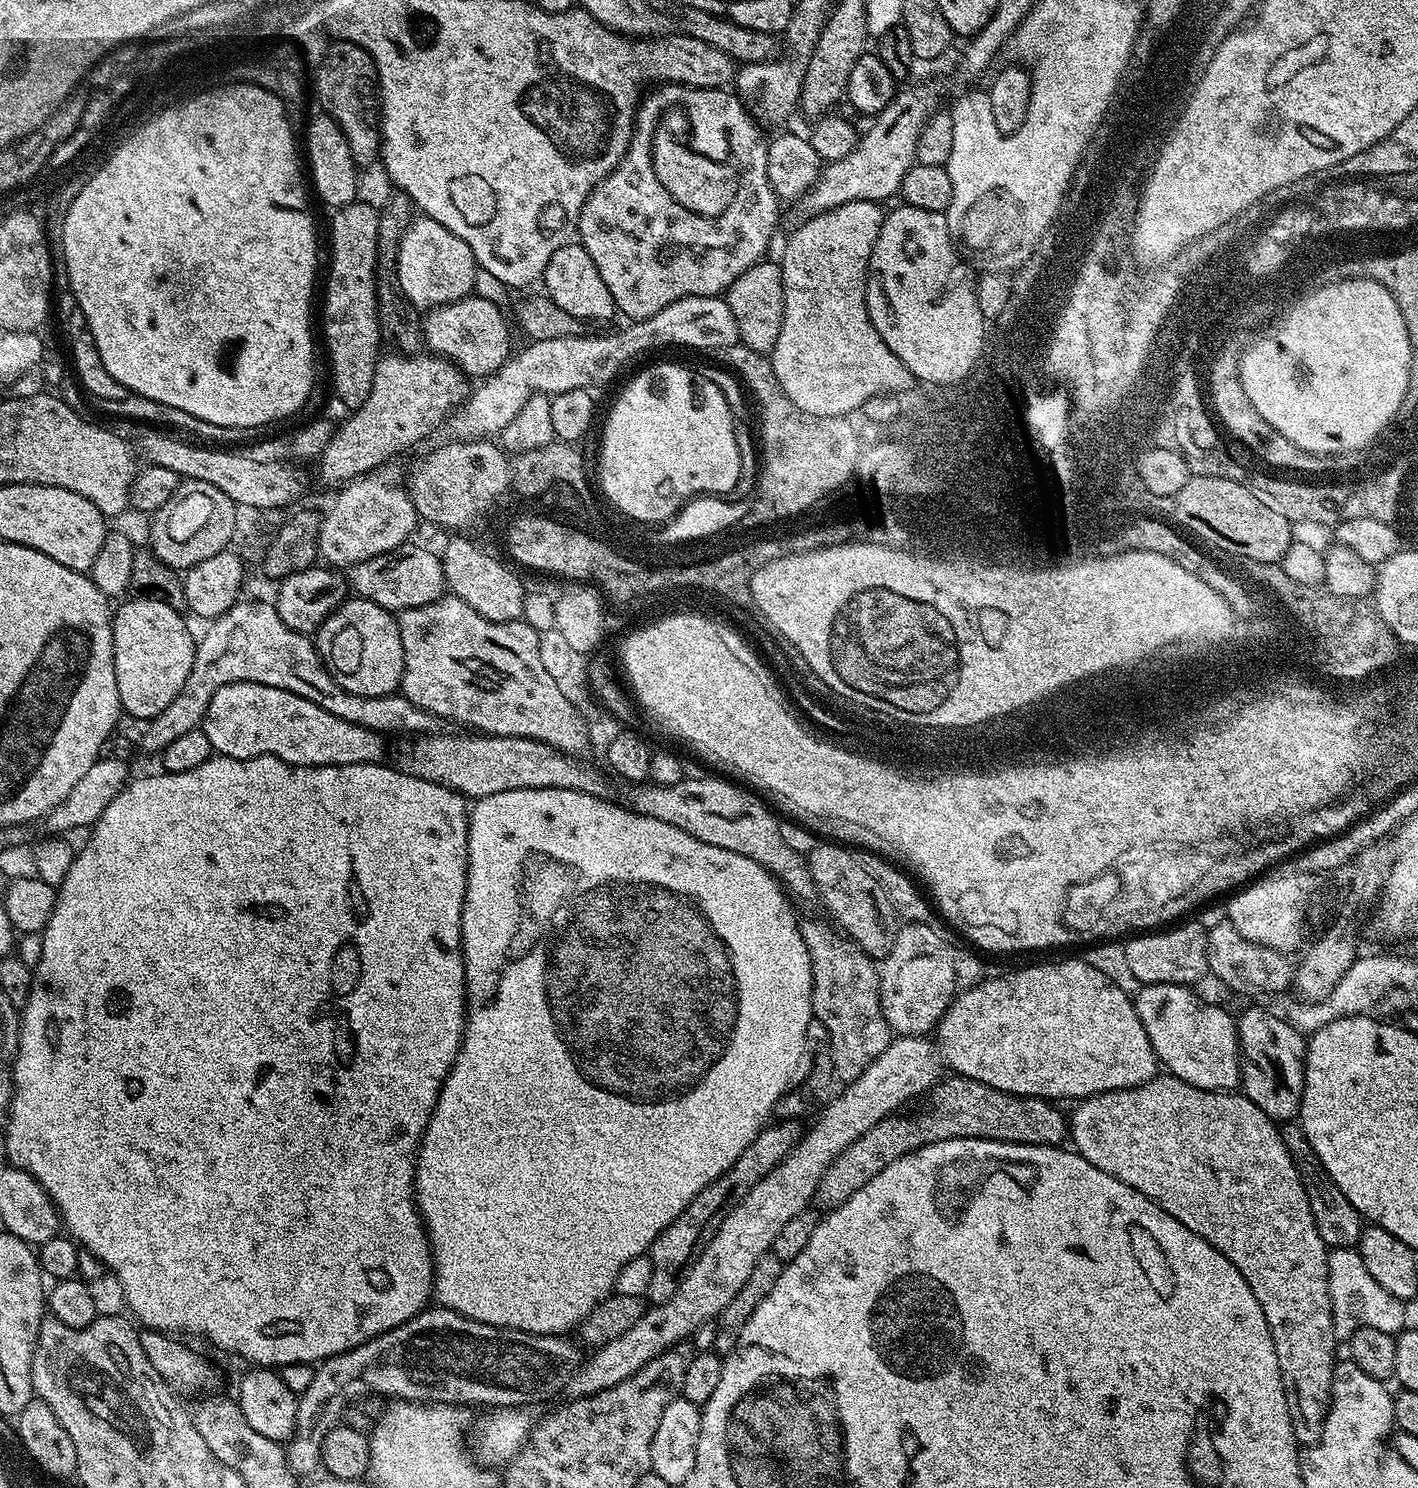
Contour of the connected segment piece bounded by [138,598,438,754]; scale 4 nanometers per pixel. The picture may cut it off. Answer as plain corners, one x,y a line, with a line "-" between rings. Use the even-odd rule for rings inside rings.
241,599
229,612
207,625
204,637
199,637
194,654
194,666
186,686
178,690
178,698
162,710
153,720
147,721
144,737
138,740
139,747
153,754
164,751
174,738
187,734
203,725
207,707
222,686
228,683
261,683
277,687
344,719
354,726
366,727
381,734
388,732
412,732
432,734
437,731
438,717
433,712
419,708
402,694
391,696
359,696
350,694
326,670
318,654
313,637
303,632
290,630
278,614
275,603
264,600

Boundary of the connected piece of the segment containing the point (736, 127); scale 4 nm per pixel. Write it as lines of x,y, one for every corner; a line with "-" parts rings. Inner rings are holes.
667,82
661,83
659,88
660,97
657,100
645,99
639,105
632,134
632,144
628,148
627,154
624,155
624,160
586,198
578,225
579,243
584,245
590,258
594,258
594,266
598,266
598,274
602,274
602,282
606,282
606,290
610,290
610,298
614,298
617,313
621,317
629,316
627,319
632,322
645,320
658,314
658,310
670,306
670,302
678,302
678,298
720,296
727,293
728,287
732,285
734,278
738,278
738,274
750,270
750,266
759,264
761,260
765,259
767,252
764,251
767,250
768,243
771,242
772,235
776,232
776,223
780,220
780,207
782,207
781,201
777,199
775,191
771,188
770,179
767,178
768,144
766,137
764,138
760,133
761,125
751,115
738,95
731,91
728,93
728,90
724,88
690,88
686,84
669,84
-
728,132
736,132
736,140
732,140
732,136
-
738,164
742,164
742,168
746,168
746,170
744,170
745,176
740,199
736,200
732,206
732,198
736,194
-
730,208
732,208
732,212
728,212
728,214
732,214
732,216
724,216
728,220
722,220
722,222
706,222
704,220
704,214
718,216

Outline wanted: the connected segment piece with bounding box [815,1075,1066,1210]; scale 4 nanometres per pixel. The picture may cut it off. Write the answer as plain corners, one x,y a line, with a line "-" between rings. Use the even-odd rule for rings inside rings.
953,1075
952,1080
941,1079
927,1093
926,1099
932,1112
924,1112
921,1116
893,1114
870,1126
862,1138
850,1142
834,1162
822,1174
822,1182
818,1182
815,1203
821,1209
831,1210
846,1202
866,1182
874,1178
874,1174
882,1174
890,1162
902,1158
923,1144
933,1144
943,1140
958,1138
974,1138
975,1140
1001,1140
1007,1144
1051,1144
1060,1146
1066,1140
1066,1116
1059,1112
1055,1103
1039,1096
1015,1096
1009,1092
1000,1092
996,1088
986,1086
977,1080
969,1080
967,1076

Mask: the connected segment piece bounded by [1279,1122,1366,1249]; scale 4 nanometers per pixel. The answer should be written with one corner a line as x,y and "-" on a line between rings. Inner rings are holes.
1281,1123
1279,1130
1282,1142
1298,1170
1300,1179
1304,1181
1305,1185
1310,1186
1308,1188
1308,1201
1322,1242
1329,1249
1356,1248
1360,1242
1360,1234
1366,1227
1359,1210
1352,1205
1350,1198
1346,1198
1346,1194
1342,1194
1342,1190
1338,1190
1338,1186
1334,1186
1334,1178
1330,1178
1330,1174
1324,1172
1318,1154
1314,1154
1314,1146
1310,1146
1310,1142
1303,1130
1300,1129
1299,1123

